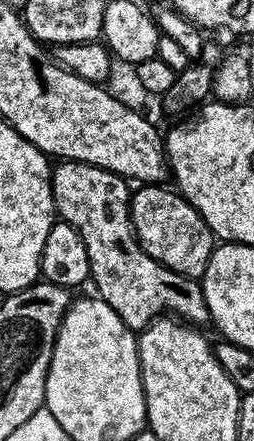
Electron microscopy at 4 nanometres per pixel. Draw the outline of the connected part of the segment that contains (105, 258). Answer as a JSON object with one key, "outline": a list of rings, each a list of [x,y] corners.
{"outline":[[[60,161],[58,165],[51,171],[51,191],[53,192],[53,200],[55,201],[55,213],[62,221],[65,221],[76,230],[81,236],[81,240],[85,240],[85,252],[89,252],[89,268],[91,269],[90,281],[95,282],[94,293],[103,299],[105,304],[109,304],[109,308],[113,308],[113,312],[117,312],[117,316],[121,316],[121,320],[133,332],[138,332],[157,318],[164,316],[174,316],[176,319],[182,320],[196,328],[203,328],[211,322],[211,313],[209,312],[209,304],[205,304],[205,292],[202,285],[194,278],[187,278],[183,274],[173,272],[169,268],[165,268],[157,260],[153,260],[144,252],[143,245],[139,243],[139,237],[135,235],[135,229],[131,223],[131,196],[132,191],[129,187],[128,179],[122,178],[120,174],[109,172],[105,168],[97,168],[93,164],[85,164],[84,162],[68,162]]]}

